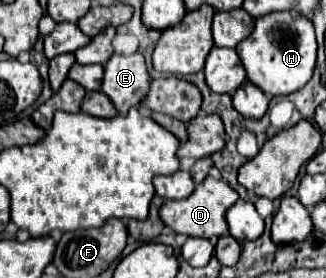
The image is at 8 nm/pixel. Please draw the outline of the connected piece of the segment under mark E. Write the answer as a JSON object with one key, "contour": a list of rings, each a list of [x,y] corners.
{"contour":[[[137,51],[133,55],[111,55],[105,63],[105,77],[101,89],[113,101],[115,109],[125,115],[133,105],[139,105],[149,91],[149,73],[145,57]]]}

